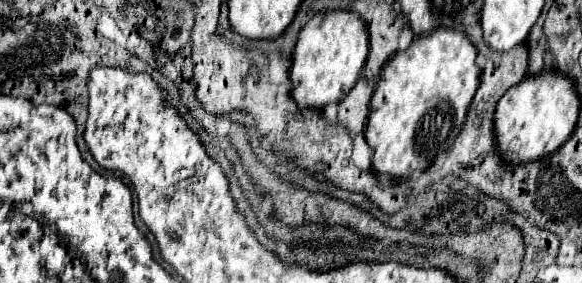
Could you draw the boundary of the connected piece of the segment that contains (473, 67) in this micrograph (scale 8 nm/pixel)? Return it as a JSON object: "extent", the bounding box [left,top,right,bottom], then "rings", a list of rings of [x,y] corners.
{"extent":[365,27,481,179],"rings":[[[439,27],[415,37],[409,49],[395,53],[383,67],[365,125],[365,141],[373,149],[373,171],[377,175],[407,179],[425,171],[437,155],[449,149],[479,87],[481,69],[475,57],[477,49],[465,33]]]}

